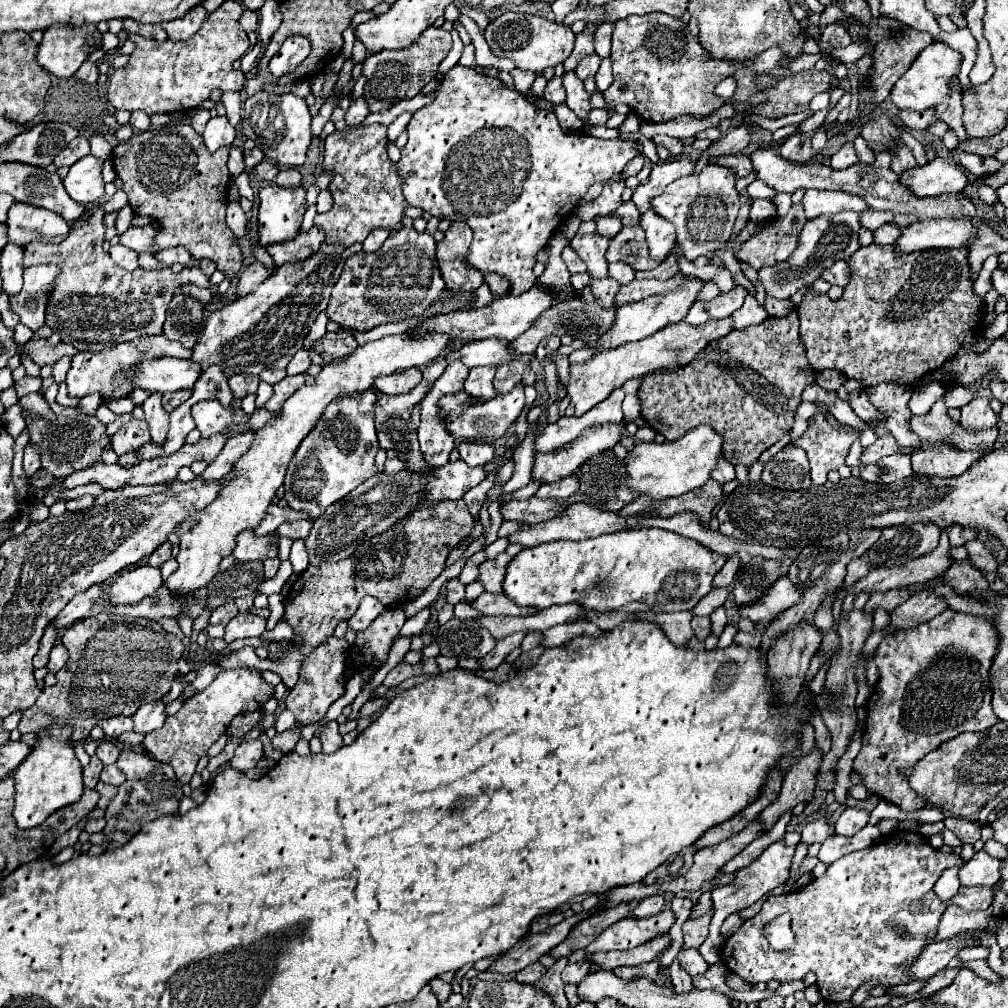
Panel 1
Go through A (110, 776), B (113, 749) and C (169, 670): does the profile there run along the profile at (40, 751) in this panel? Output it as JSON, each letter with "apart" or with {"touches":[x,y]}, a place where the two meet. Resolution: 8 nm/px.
{"A":"apart","B":"apart","C":{"touches":[60,726]}}

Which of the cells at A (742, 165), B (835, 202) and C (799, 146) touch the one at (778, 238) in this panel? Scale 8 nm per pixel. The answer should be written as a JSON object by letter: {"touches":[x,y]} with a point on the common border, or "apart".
{"A":"apart","B":{"touches":[804,211]},"C":"apart"}

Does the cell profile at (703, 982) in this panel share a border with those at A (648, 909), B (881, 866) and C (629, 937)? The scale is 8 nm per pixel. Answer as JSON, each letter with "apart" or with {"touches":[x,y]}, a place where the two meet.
{"A":"apart","B":{"touches":[725,965]},"C":"apart"}

